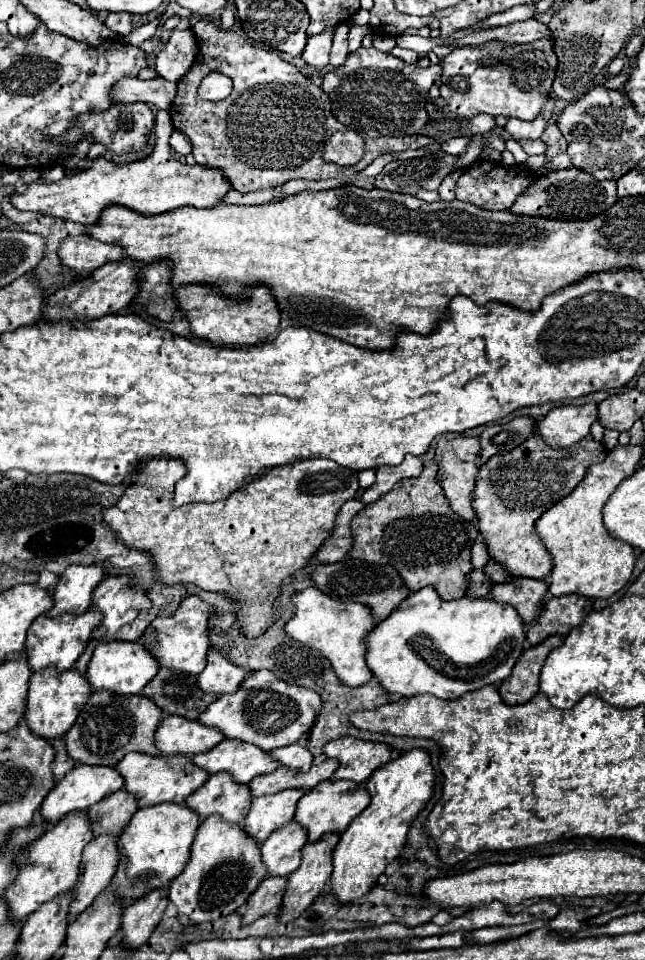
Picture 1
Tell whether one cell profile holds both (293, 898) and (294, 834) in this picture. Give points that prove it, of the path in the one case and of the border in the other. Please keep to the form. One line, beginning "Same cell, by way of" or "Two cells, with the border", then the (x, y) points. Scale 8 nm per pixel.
Two cells, with the border (289, 876), (294, 871), (296, 871), (296, 869), (298, 869), (298, 867), (301, 865), (301, 850), (309, 842)

